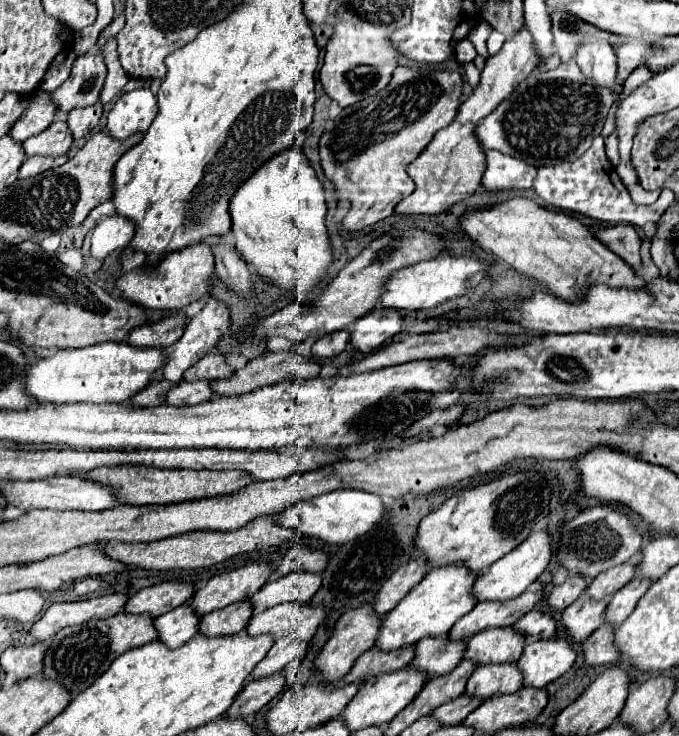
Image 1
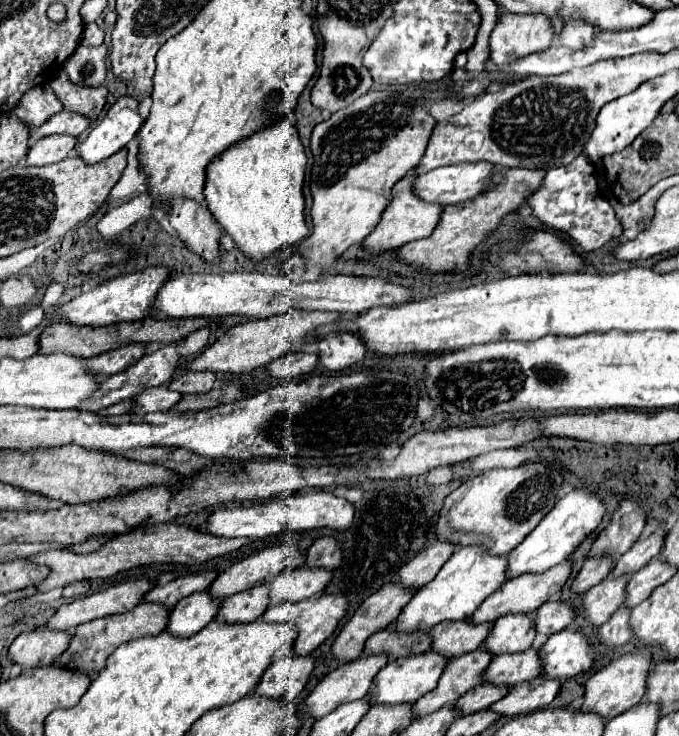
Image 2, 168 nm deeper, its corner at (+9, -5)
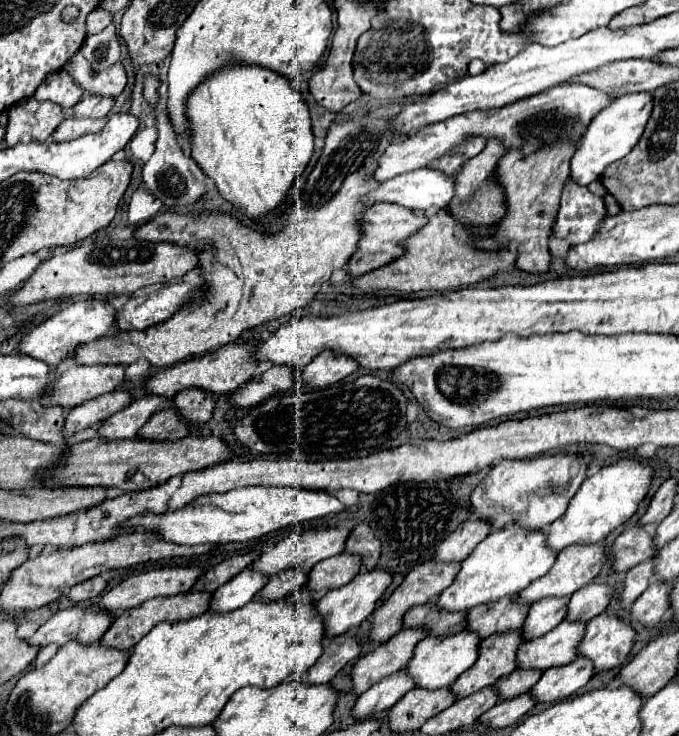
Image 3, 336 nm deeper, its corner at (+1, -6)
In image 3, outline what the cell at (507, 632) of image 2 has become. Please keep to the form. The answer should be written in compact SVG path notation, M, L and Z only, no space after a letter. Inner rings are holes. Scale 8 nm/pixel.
M543 598L543 602L535 602L535 606L529 608L529 616L523 626L525 640L537 638L541 634L547 634L551 628L563 622L567 614L567 598Z

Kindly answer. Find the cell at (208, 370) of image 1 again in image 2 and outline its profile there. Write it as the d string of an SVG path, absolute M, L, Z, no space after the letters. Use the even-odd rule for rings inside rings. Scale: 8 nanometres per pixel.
M187 371L187 373L181 373L179 377L175 377L169 387L173 391L181 391L183 395L185 393L207 393L213 389L217 377L215 373L211 371Z

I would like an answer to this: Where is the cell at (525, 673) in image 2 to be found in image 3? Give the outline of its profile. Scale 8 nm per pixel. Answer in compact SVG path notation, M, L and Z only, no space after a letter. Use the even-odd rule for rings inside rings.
M563 620L547 634L533 638L531 642L523 642L517 652L519 668L547 670L569 664L579 654L579 638L583 638L585 628L585 622Z

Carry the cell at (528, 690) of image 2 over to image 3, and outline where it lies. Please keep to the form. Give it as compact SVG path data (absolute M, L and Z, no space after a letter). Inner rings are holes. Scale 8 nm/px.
M577 656L567 666L555 666L543 672L543 678L531 688L529 694L537 698L541 704L553 704L569 698L579 688L583 688L597 674L595 666L591 666L589 658Z

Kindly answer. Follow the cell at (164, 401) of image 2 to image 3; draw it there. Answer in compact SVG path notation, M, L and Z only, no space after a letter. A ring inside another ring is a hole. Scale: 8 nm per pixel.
M143 396L139 400L133 400L127 408L115 412L107 422L99 428L99 438L135 438L137 430L147 422L147 418L153 412L159 412L167 406L173 406L171 400L165 400L161 396Z

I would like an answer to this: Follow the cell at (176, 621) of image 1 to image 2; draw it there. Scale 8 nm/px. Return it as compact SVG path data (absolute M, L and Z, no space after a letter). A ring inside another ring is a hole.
M207 591L193 593L185 599L181 599L169 613L169 621L165 631L175 637L191 637L197 631L201 631L207 623L213 621L213 617L219 611L221 601L211 599Z

